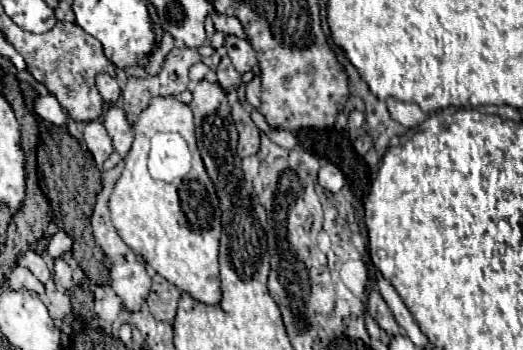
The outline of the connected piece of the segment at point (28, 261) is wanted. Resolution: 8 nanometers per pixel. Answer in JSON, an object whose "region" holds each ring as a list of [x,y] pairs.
{"region":[[[31,250],[31,254],[25,254],[25,256],[23,256],[23,262],[21,262],[21,264],[23,264],[25,268],[29,268],[41,284],[45,284],[45,282],[51,278],[45,260],[43,260],[37,252],[33,252],[33,250]]]}

